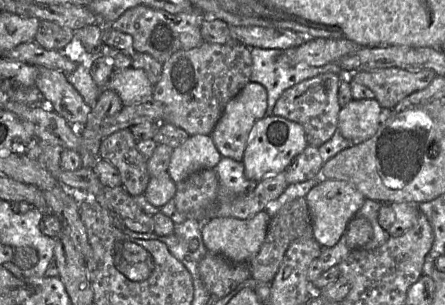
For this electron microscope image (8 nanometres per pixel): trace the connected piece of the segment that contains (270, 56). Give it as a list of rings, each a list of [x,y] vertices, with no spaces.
[[[251,47],[252,73],[250,82],[256,82],[267,91],[266,115],[273,114],[275,103],[281,94],[294,85],[325,73],[345,76],[336,62],[313,67],[306,63],[293,64],[291,49],[263,49]]]

